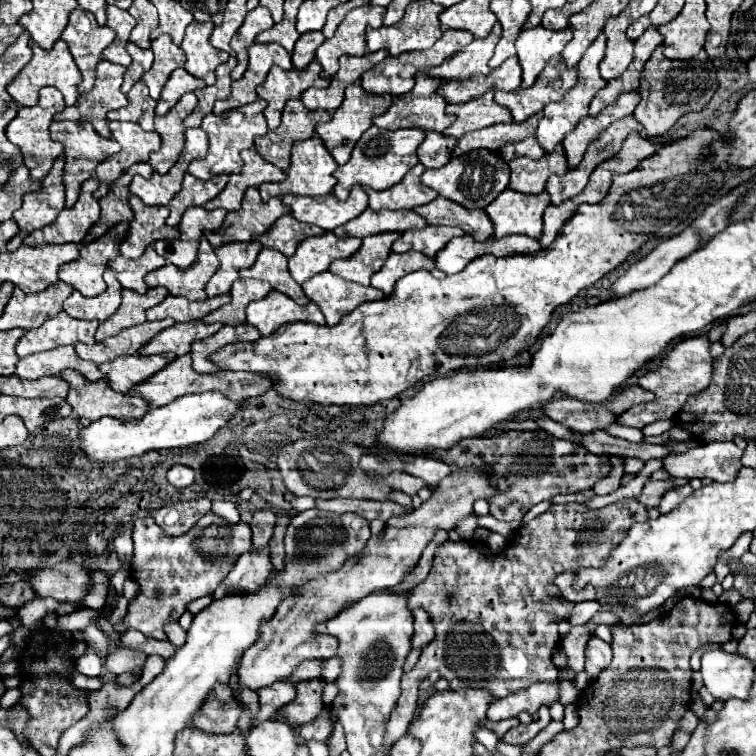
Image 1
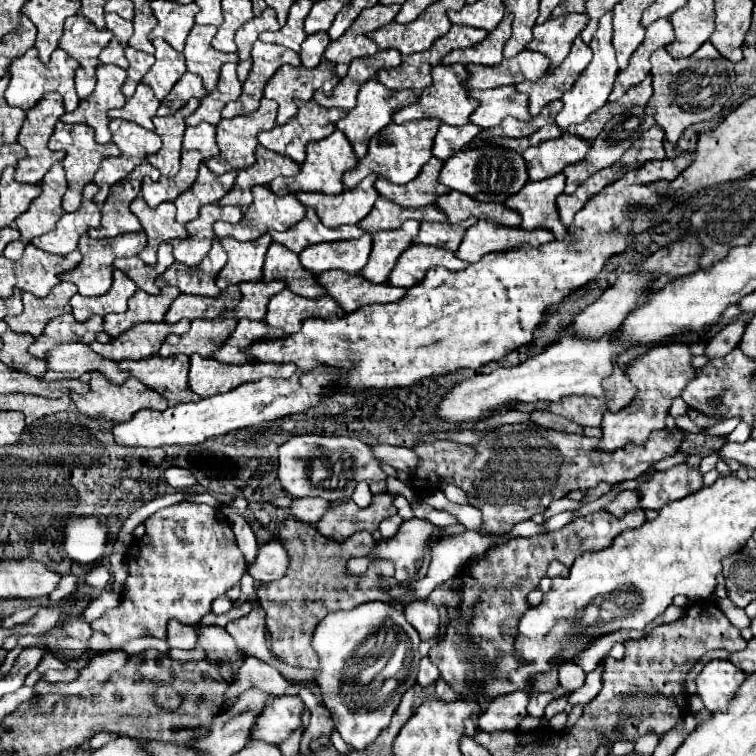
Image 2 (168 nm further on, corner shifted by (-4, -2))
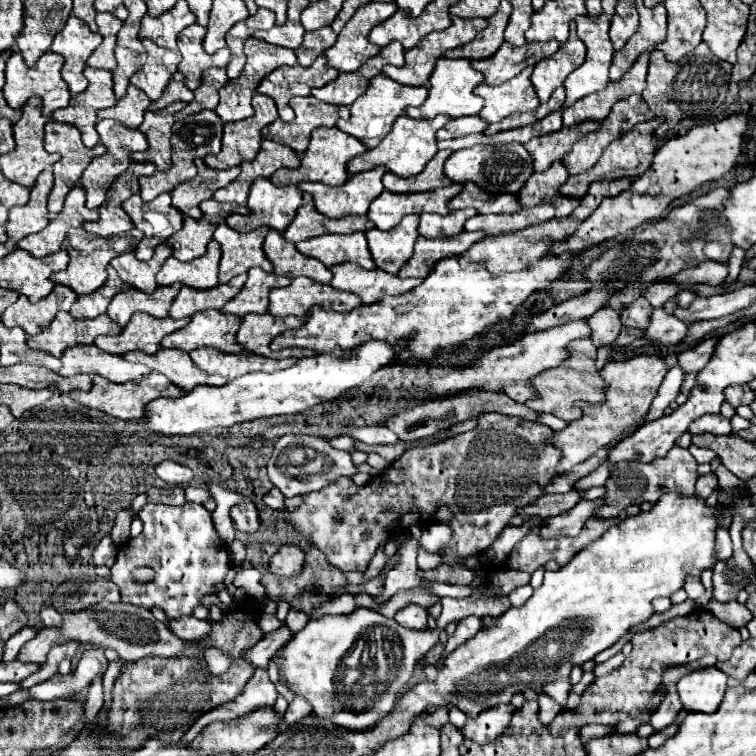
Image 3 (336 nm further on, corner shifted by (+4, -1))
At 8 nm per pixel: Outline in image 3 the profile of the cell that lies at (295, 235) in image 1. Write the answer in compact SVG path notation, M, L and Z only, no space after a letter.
M306 203L298 209L296 217L282 233L282 237L290 243L300 243L304 239L312 239L328 233L350 235L356 231L368 231L370 227L374 225L366 217L348 217L348 221L328 221L328 217L320 217L320 213L316 213L316 207L312 203Z

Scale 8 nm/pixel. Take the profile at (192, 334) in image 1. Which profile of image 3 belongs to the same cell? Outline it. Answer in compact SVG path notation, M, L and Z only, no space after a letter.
M216 309L196 313L196 317L192 317L186 327L164 337L162 347L182 349L182 351L212 347L222 353L238 353L242 351L240 345L236 345L236 337L234 337L238 325L240 325L240 317L226 315Z

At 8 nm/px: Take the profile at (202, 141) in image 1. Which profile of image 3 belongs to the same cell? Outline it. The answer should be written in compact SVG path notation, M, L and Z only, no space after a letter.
M200 111L192 117L184 117L182 121L176 121L172 127L172 165L166 173L156 171L150 177L140 177L140 197L144 201L152 201L160 193L170 193L176 185L196 177L196 165L194 159L198 155L208 155L208 153L220 153L220 141L222 141L222 121L216 117L214 111Z

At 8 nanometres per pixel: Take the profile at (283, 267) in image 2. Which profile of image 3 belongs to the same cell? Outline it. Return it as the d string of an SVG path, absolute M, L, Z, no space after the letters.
M268 231L266 241L264 241L264 253L268 257L268 261L274 267L276 275L284 275L284 277L308 277L312 281L324 283L328 285L332 281L332 273L328 273L328 269L324 265L320 265L320 261L304 257L302 253L296 251L294 245L288 245L288 241L284 241L280 237L280 233L276 231Z

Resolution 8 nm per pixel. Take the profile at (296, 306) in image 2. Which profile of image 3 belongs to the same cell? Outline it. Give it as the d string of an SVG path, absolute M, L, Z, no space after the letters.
M296 277L290 285L270 291L268 313L272 317L294 315L302 319L312 305L334 311L352 311L360 305L360 299L352 297L352 293L340 293L328 285L316 285L316 281L308 281L306 277Z

